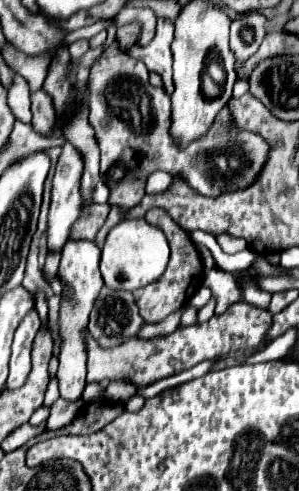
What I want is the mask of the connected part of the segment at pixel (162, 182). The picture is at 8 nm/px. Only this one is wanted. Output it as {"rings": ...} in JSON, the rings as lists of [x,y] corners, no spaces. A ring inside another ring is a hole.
{"rings":[[[153,172],[153,174],[149,174],[149,178],[147,178],[147,194],[159,194],[159,192],[163,192],[163,190],[167,190],[169,188],[169,184],[171,184],[171,174],[165,174],[165,172]]]}

